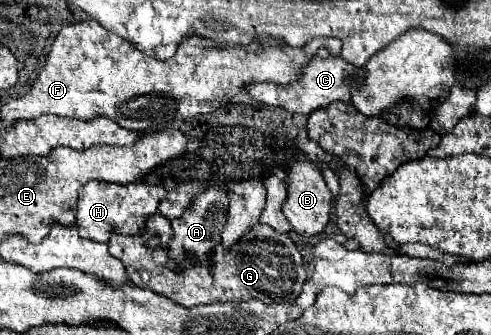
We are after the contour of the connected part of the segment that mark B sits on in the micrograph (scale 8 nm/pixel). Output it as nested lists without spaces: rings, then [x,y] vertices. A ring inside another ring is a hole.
[[[297,157],[297,161],[293,163],[293,171],[287,171],[287,179],[289,179],[289,189],[283,205],[283,215],[287,217],[291,227],[303,237],[315,237],[323,233],[325,225],[331,219],[335,199],[329,193],[321,171],[307,157]]]

